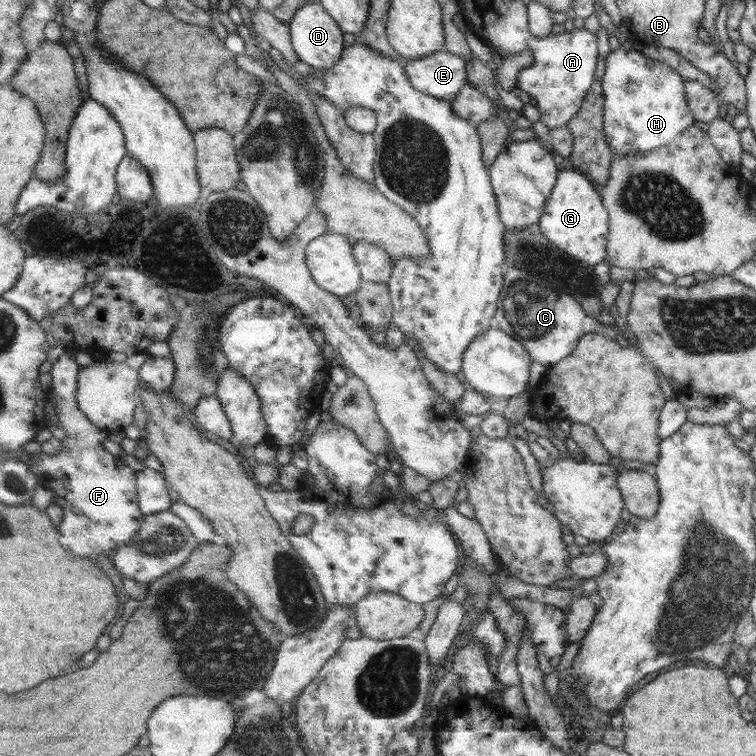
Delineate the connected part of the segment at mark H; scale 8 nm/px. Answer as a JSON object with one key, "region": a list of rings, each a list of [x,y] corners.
{"region":[[[622,45],[609,51],[604,66],[601,82],[605,118],[602,129],[613,158],[665,146],[694,124],[681,88],[683,80],[665,63]]]}

